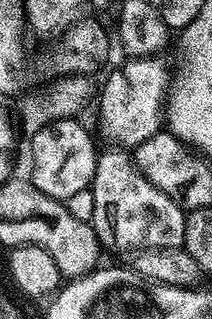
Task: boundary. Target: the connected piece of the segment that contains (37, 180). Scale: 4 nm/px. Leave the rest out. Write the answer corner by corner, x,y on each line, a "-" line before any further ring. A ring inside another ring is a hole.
76,118
58,120
46,124
40,132
30,138
30,144
32,144
32,176
30,175
30,182
48,197
67,200
70,196
74,196
74,192
82,192
92,185
98,149
96,150
92,144
92,138
88,135
87,128
80,122
82,121

